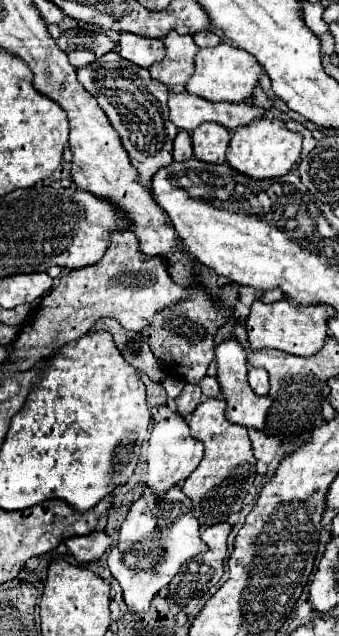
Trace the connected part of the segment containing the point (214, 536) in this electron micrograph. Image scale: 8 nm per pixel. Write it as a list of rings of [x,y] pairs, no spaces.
[[[228,523],[212,525],[206,531],[202,531],[202,541],[208,545],[208,551],[200,555],[200,561],[204,565],[212,565],[212,573],[224,573],[224,559],[226,559],[226,539],[230,533]]]

